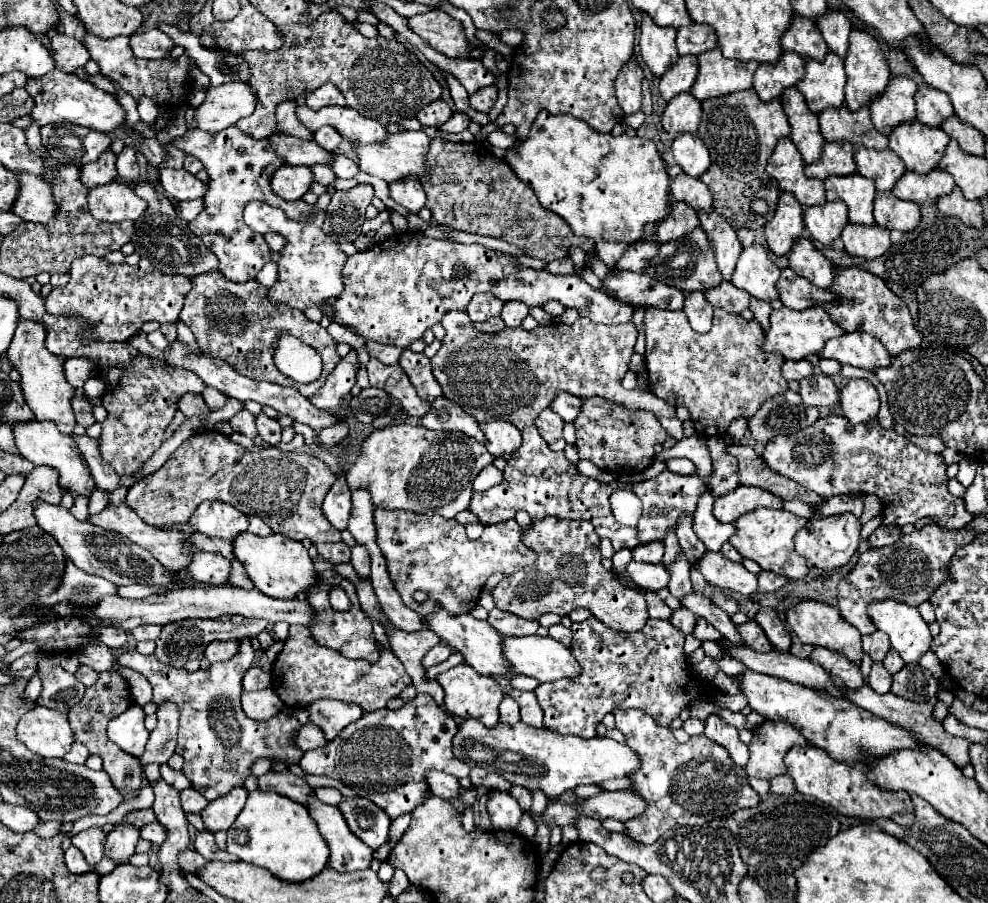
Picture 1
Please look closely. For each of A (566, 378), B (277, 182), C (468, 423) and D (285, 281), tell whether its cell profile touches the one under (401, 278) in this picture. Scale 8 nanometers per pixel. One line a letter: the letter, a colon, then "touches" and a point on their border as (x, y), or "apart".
A: touches (603, 322)
B: apart
C: apart
D: touches (342, 279)

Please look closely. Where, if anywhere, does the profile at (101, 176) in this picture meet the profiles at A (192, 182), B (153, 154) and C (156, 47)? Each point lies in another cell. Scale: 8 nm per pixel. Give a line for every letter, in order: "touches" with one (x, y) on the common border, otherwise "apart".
A: apart
B: apart
C: apart

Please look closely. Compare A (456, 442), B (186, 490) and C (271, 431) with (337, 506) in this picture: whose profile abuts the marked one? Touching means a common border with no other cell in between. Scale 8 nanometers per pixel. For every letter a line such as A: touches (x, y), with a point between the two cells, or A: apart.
A: touches (346, 483)
B: touches (322, 509)
C: apart

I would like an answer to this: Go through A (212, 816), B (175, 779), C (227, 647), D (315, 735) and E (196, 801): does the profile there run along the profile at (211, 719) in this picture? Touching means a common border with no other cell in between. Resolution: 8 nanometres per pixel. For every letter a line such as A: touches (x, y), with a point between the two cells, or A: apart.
A: touches (227, 792)
B: touches (186, 777)
C: touches (230, 657)
D: touches (295, 740)
E: touches (200, 794)

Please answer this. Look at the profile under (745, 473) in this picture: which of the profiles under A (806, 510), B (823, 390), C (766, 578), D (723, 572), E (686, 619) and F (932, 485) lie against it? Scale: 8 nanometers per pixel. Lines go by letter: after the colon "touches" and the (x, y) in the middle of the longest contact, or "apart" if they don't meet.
A: touches (799, 500)
B: apart
C: apart
D: apart
E: apart
F: touches (791, 478)

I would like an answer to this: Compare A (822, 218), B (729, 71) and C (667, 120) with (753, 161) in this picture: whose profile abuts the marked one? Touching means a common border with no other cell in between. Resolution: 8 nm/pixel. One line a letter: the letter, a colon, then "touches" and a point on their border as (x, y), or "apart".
A: apart
B: touches (727, 94)
C: touches (700, 117)

